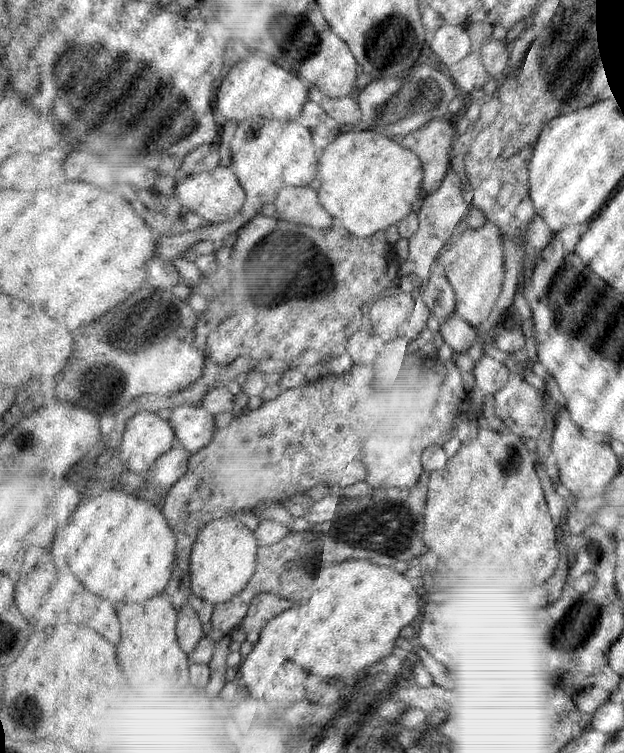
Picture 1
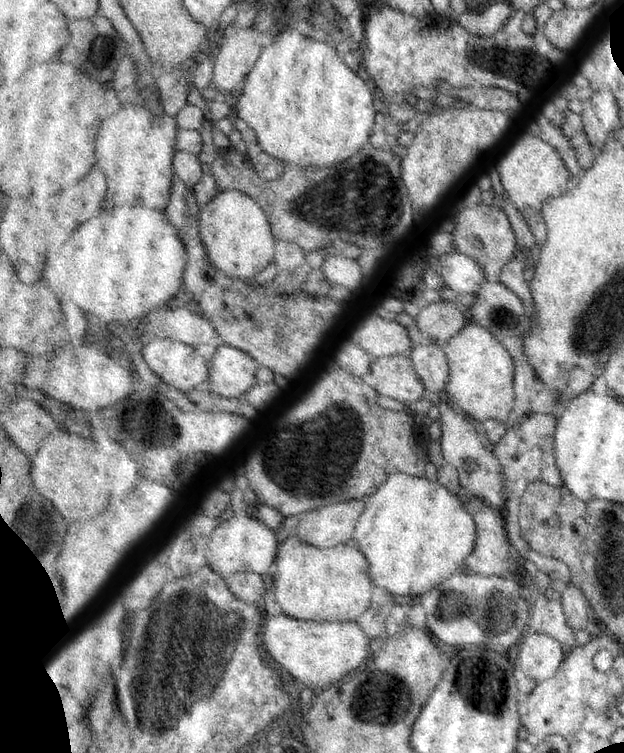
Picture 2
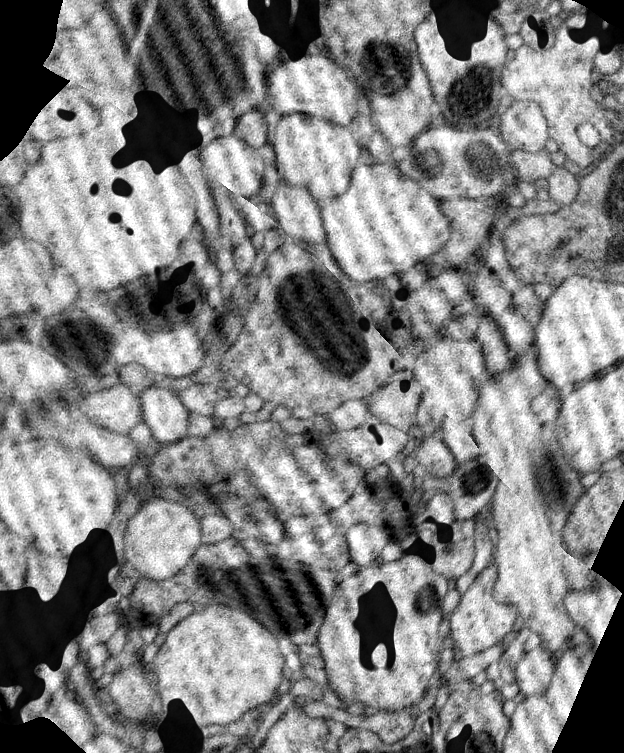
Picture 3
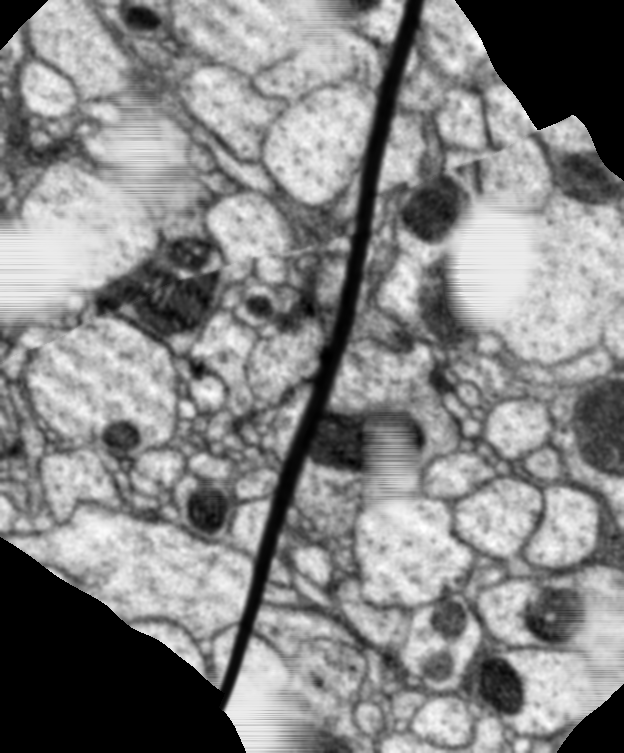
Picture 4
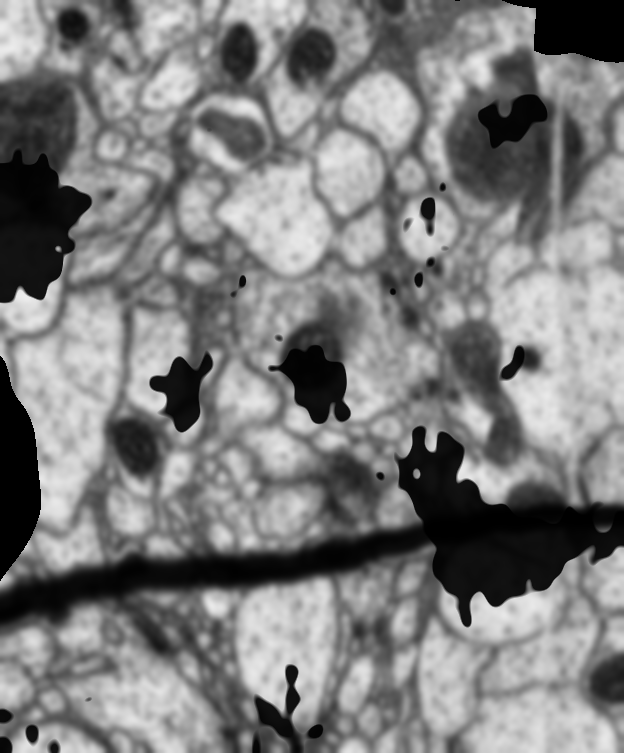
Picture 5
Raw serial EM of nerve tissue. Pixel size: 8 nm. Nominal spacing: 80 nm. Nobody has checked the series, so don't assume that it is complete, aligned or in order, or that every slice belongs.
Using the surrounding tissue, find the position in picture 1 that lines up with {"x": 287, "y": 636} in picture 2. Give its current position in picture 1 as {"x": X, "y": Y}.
{"x": 231, "y": 103}

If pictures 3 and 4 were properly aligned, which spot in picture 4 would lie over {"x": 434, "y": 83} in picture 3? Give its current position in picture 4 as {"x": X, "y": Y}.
{"x": 523, "y": 653}

